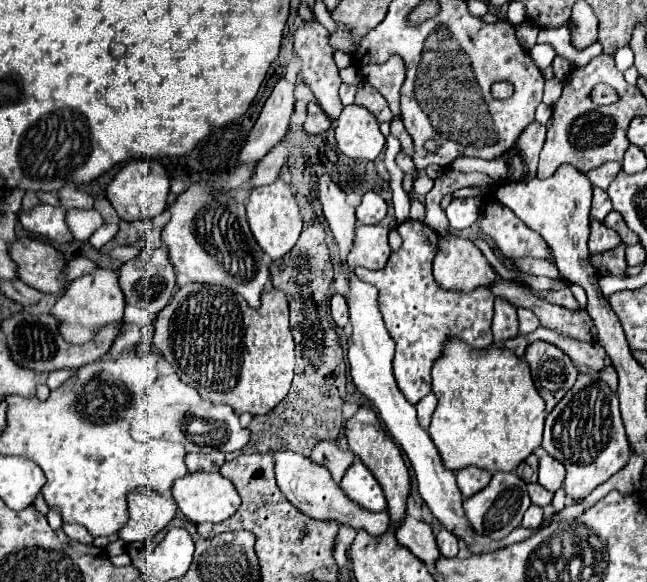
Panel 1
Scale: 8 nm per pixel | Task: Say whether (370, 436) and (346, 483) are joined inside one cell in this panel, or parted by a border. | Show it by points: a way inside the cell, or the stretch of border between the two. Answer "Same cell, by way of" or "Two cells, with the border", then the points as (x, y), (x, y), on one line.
Two cells, with the border (356, 457), (363, 461), (363, 464), (369, 468), (377, 482), (381, 485), (387, 499), (387, 511)

